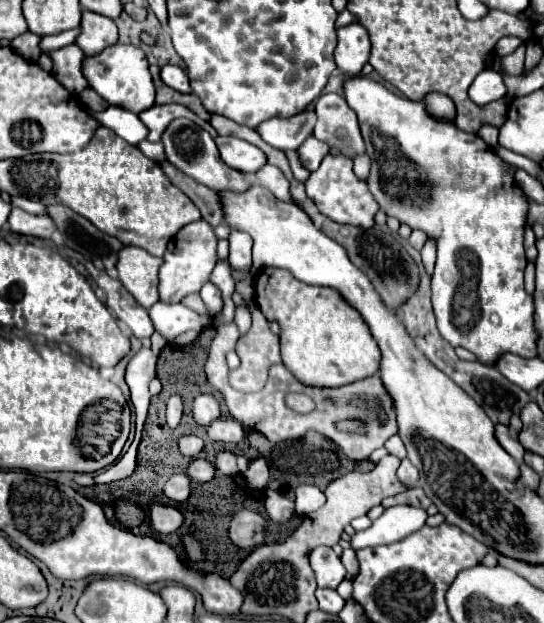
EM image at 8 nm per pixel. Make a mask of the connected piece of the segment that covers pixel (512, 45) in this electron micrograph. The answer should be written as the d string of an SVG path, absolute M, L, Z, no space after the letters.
M503 37L503 39L499 39L497 45L495 45L495 53L503 57L503 55L513 53L519 45L521 45L521 39L517 39L517 37Z

